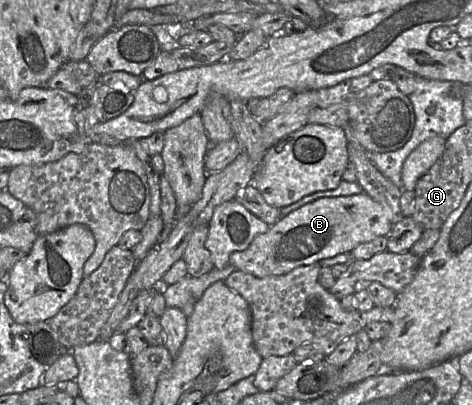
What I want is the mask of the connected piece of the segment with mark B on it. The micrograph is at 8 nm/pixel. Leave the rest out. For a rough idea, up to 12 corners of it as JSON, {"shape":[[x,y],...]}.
{"shape":[[366,193],[282,216],[229,264],[259,278],[387,236]]}

